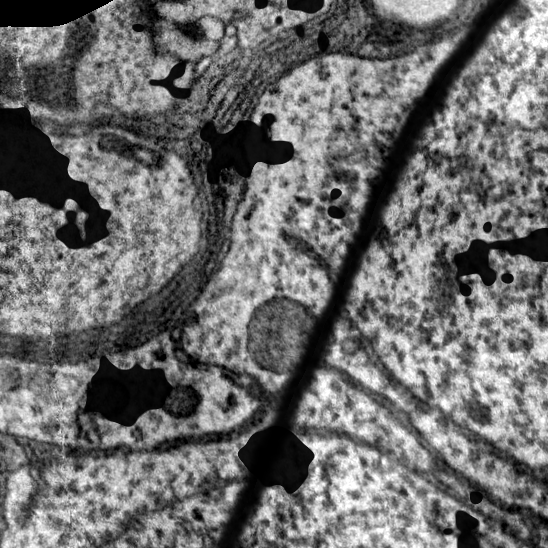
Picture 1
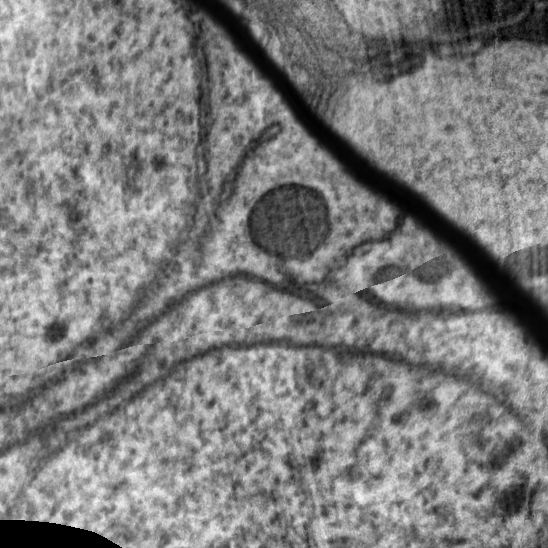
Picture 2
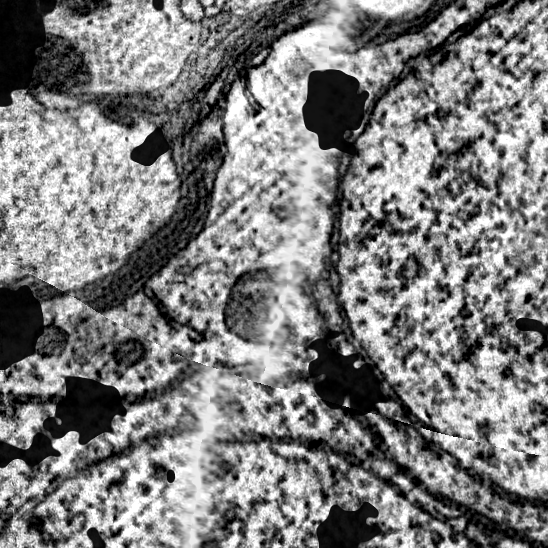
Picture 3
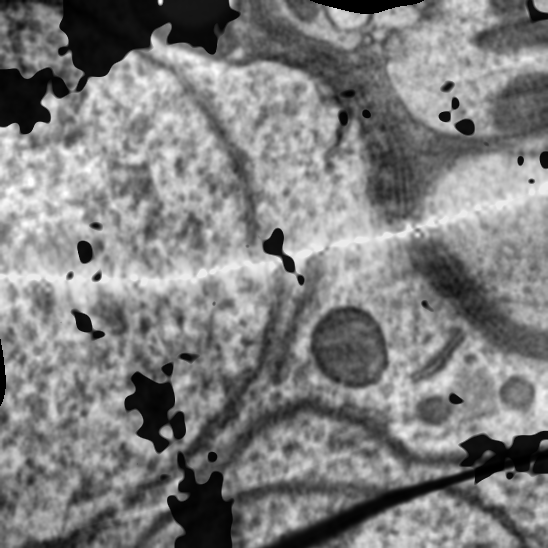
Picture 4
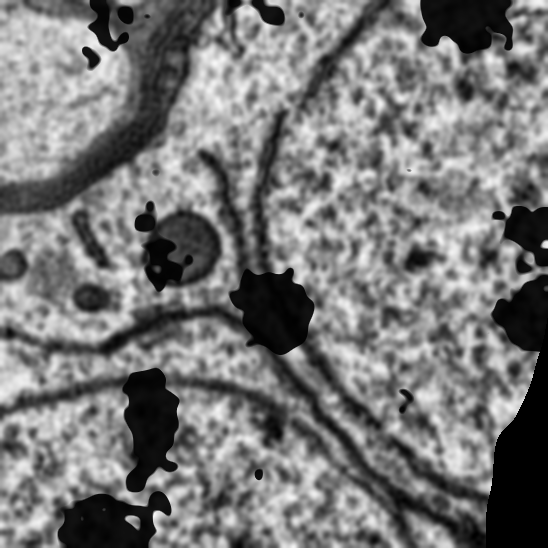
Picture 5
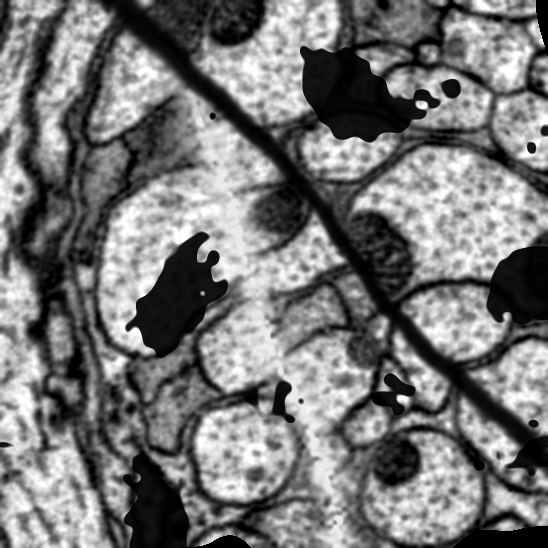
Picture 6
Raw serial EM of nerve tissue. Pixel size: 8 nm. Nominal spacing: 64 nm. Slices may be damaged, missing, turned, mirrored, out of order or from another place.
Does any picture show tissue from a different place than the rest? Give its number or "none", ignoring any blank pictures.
6

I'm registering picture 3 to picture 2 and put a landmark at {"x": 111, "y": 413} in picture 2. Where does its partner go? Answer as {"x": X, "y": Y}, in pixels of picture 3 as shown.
{"x": 422, "y": 504}

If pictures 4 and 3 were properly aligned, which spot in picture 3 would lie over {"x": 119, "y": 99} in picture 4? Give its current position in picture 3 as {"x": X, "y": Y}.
{"x": 463, "y": 88}

